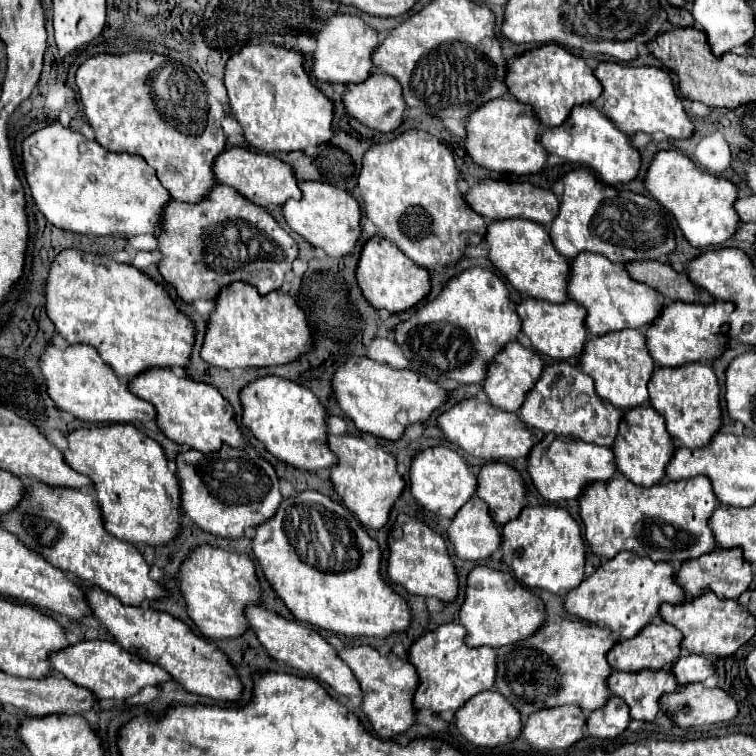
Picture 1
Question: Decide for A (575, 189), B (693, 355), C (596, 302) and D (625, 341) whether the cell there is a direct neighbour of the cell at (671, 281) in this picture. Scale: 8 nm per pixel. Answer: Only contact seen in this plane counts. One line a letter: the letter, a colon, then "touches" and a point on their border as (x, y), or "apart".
A: touches (644, 259)
B: touches (689, 302)
C: touches (642, 282)
D: apart

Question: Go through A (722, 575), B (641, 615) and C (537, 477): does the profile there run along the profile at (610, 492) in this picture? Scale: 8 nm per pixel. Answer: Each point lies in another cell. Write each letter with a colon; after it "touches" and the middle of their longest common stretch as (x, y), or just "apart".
A: touches (695, 557)
B: touches (642, 557)
C: touches (594, 482)

